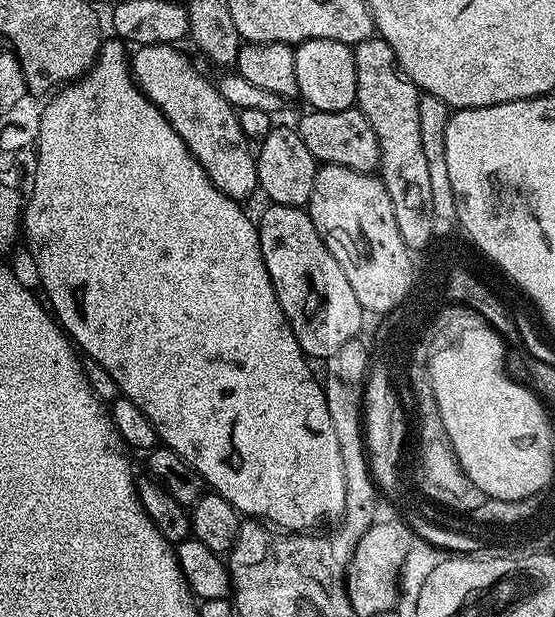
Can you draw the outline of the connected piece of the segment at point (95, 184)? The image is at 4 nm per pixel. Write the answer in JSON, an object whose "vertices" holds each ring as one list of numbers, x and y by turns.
{"vertices":[[107,38,94,58,94,63,90,66,87,76,82,79,82,83,78,83,78,87,70,87,67,91,62,91,62,95,58,95,58,99,54,99,54,103,50,103,50,111,46,111,46,119,42,119,42,167,36,169,34,199,31,204,24,207,22,213,22,231,24,232,24,243,26,239,27,245,30,246,30,255,34,258,35,265,38,266,38,279,42,282,43,289,46,290,47,296,45,295,45,298,48,300,49,310,58,320,62,330,76,344,77,350,86,359,96,361,100,365,104,365,104,369,108,369,112,381,116,381,121,398,131,399,146,414,148,421,152,421,159,440,165,446,171,447,176,453,180,453,180,457,184,457,184,461,188,461,188,465,192,465,192,469,196,469,203,484,213,494,224,497,224,501,231,503,238,511,239,516,265,521,286,533,310,533,321,528,318,527,321,523,330,525,337,511,346,506,346,470,340,453,340,440,336,437,336,425,332,425,332,413,328,413,325,386,314,380,314,375,310,372,311,360,300,349,294,336,294,330,291,329,289,321,284,317,284,309,280,309,276,289,268,277,268,269,265,267,264,257,260,253,260,237,255,220,253,218,246,219,246,211,242,208,245,206,239,200,228,198,224,193,220,193,220,189,216,189,216,185,212,185,212,181,208,177,208,173,204,173,200,161,196,161,196,157,190,152,188,145,184,145,184,141,180,139,180,133,176,133,176,129,172,129,172,125,164,117,164,113,160,113,160,109,156,109,154,102,138,88,130,70,131,56,118,51,118,46,120,43,117,38]]}

